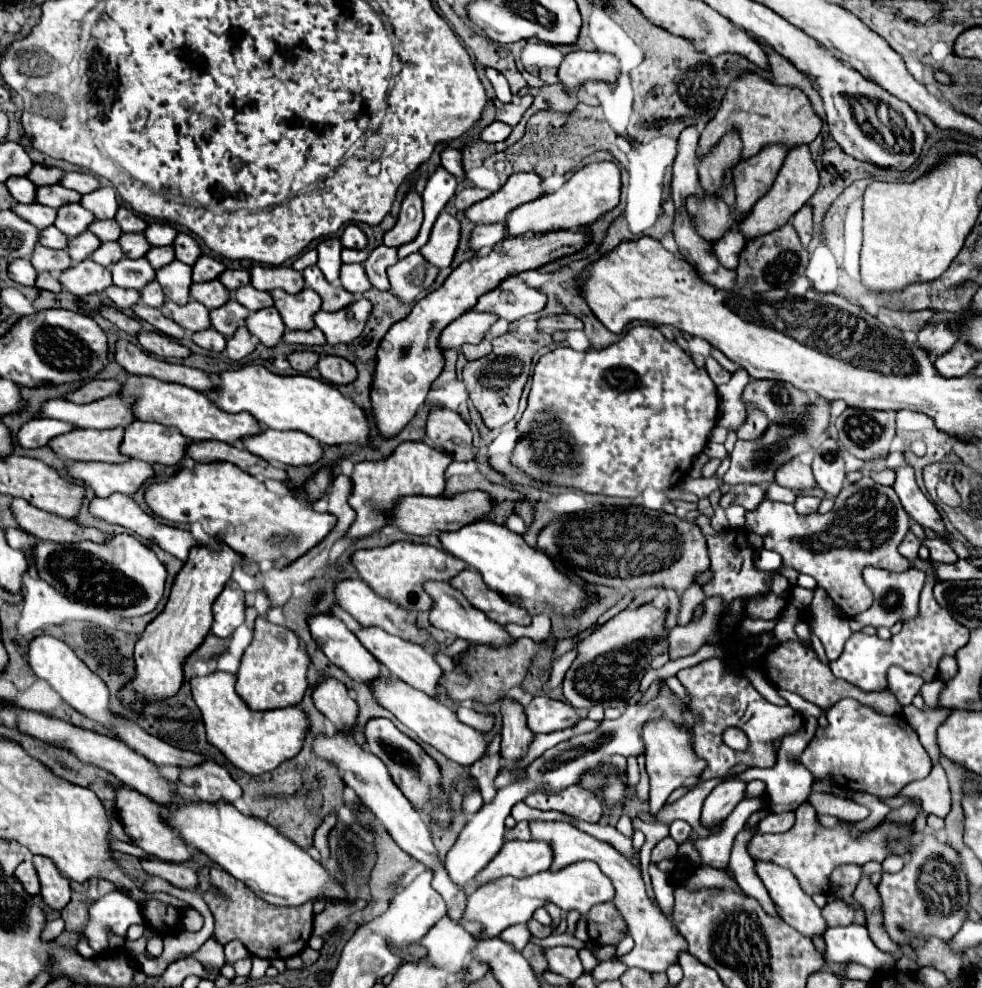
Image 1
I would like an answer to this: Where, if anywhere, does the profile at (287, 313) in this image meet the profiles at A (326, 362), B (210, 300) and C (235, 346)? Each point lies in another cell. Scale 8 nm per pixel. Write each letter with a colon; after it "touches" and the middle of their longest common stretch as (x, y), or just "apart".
A: apart
B: apart
C: apart

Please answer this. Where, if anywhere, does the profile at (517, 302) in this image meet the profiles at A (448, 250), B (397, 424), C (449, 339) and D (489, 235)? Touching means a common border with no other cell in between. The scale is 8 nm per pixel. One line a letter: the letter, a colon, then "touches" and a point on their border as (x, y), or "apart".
A: apart
B: touches (488, 291)
C: touches (484, 312)
D: apart

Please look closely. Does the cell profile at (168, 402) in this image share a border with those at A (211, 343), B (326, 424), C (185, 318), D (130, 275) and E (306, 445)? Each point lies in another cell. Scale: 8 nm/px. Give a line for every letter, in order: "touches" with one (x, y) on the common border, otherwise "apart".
A: apart
B: touches (235, 412)
C: apart
D: apart
E: touches (249, 434)

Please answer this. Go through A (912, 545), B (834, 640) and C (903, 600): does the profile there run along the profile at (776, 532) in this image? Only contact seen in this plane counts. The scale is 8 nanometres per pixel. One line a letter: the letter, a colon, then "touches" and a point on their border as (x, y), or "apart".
A: touches (900, 552)
B: touches (833, 601)
C: touches (868, 586)

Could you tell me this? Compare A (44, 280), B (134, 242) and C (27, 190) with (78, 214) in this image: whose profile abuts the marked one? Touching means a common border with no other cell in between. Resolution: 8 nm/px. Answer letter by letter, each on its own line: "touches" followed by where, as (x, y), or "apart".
A: apart
B: apart
C: apart

